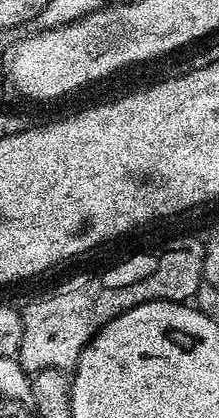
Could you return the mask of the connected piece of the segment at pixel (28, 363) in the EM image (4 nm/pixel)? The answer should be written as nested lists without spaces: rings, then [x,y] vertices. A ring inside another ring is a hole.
[[[176,248],[162,250],[159,254],[134,254],[99,274],[78,274],[71,282],[55,288],[51,294],[30,302],[20,310],[20,337],[16,361],[23,371],[37,372],[54,369],[69,371],[77,366],[78,357],[92,335],[102,326],[107,326],[113,318],[136,308],[145,302],[186,302],[197,295],[194,282],[202,279],[202,262],[194,262],[190,254],[179,254]]]

